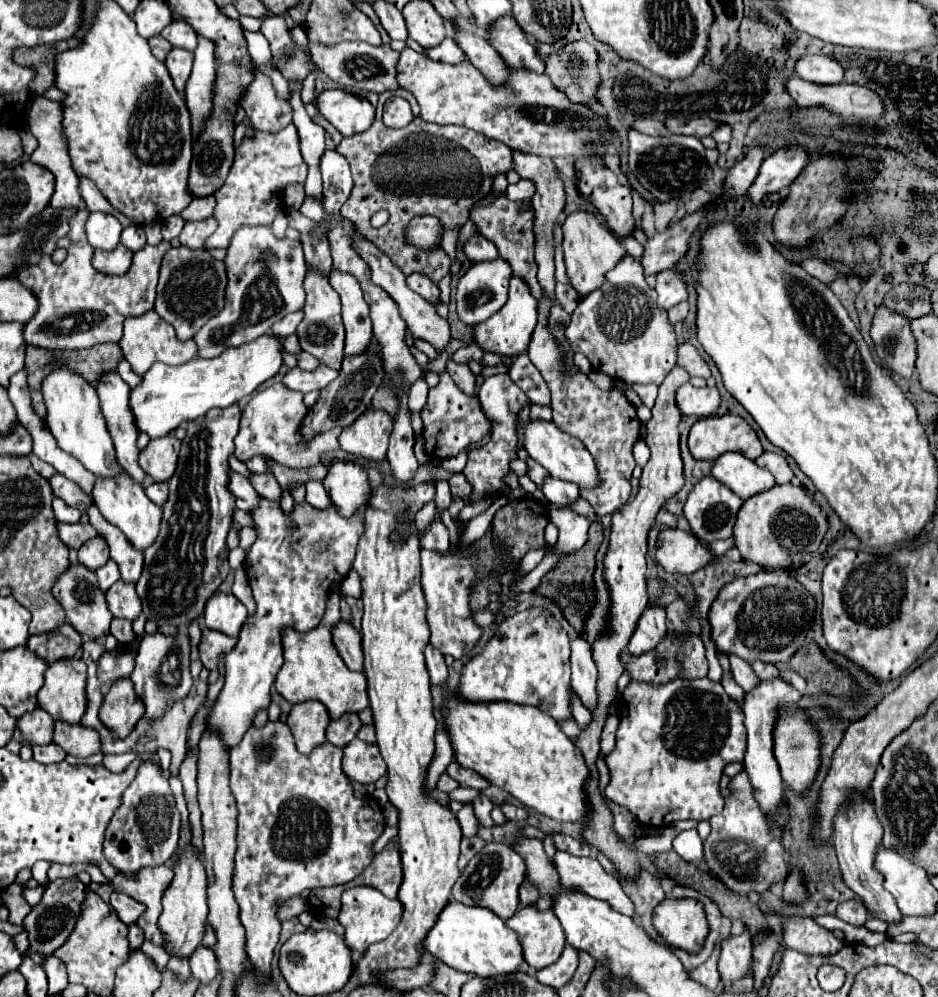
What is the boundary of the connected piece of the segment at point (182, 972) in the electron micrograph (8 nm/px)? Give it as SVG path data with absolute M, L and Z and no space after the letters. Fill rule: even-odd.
M170 957L166 969L170 969L172 973L175 973L180 981L192 975L192 973L190 973L189 962L186 961L186 959L178 959L178 957Z

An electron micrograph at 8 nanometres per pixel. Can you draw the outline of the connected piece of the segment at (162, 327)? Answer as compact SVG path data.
M154 311L144 313L142 317L128 317L126 325L124 325L124 335L120 341L124 359L132 365L132 371L138 375L144 375L152 363L162 361L166 365L182 365L186 361L190 361L198 354L198 347L193 339L190 341L178 341L174 327L166 321L162 321Z

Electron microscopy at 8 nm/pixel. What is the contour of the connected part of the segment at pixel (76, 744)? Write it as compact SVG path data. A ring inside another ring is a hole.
M66 721L54 723L54 743L74 757L88 757L100 751L100 739L94 729Z

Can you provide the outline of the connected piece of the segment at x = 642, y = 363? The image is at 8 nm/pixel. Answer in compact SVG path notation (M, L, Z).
M626 255L610 273L602 287L582 297L572 321L566 327L566 337L574 353L584 353L594 371L606 373L612 379L628 383L660 385L676 365L676 333L668 321L668 313L658 309L656 293L646 283L642 263Z

